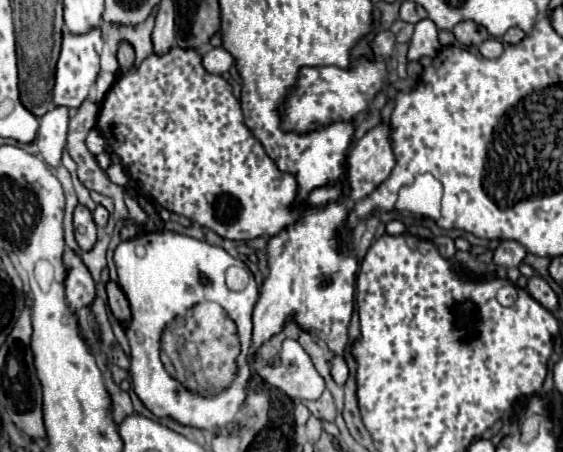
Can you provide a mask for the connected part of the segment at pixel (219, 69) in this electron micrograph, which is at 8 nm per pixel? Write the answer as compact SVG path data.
M220 46L220 48L210 48L202 56L202 66L210 74L224 74L228 68L234 64L234 58Z

